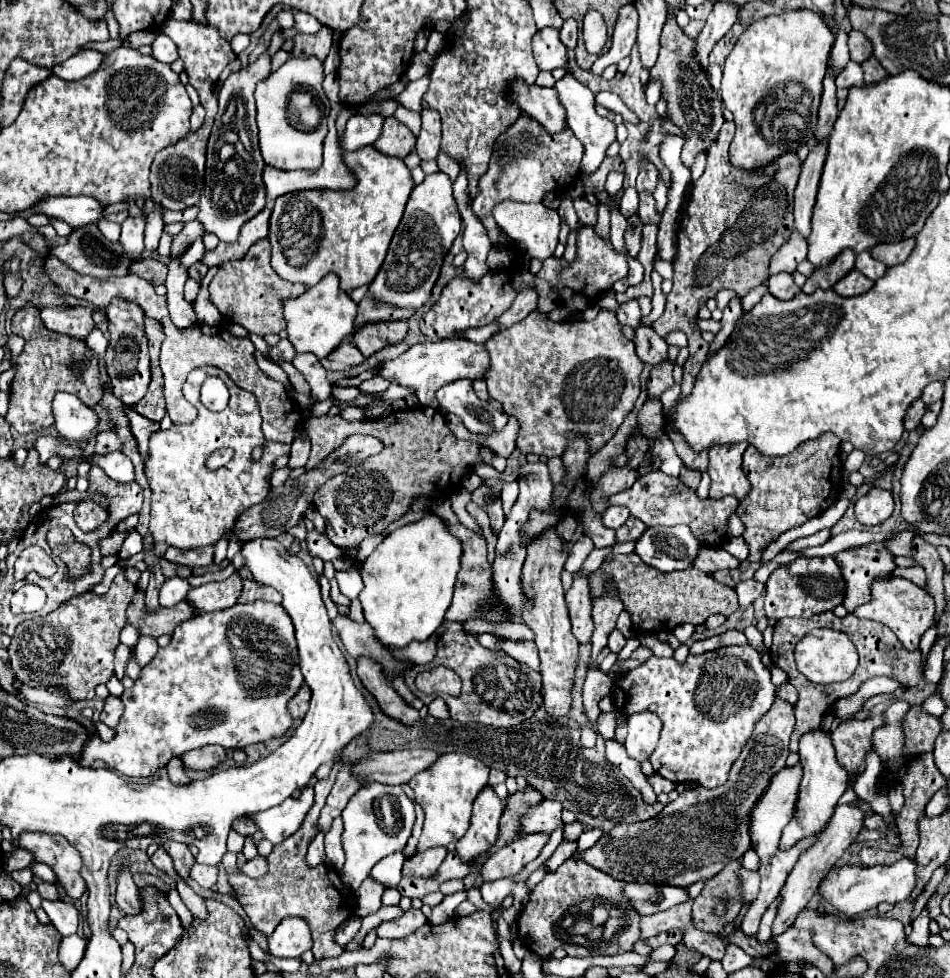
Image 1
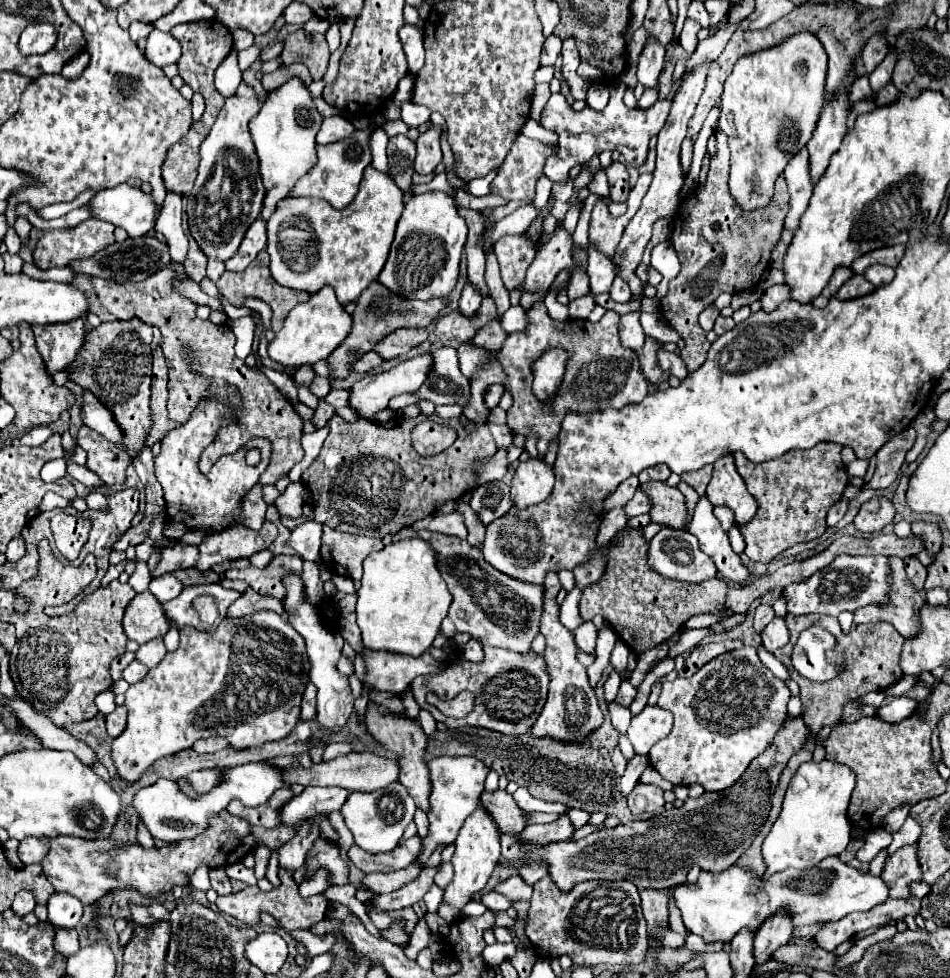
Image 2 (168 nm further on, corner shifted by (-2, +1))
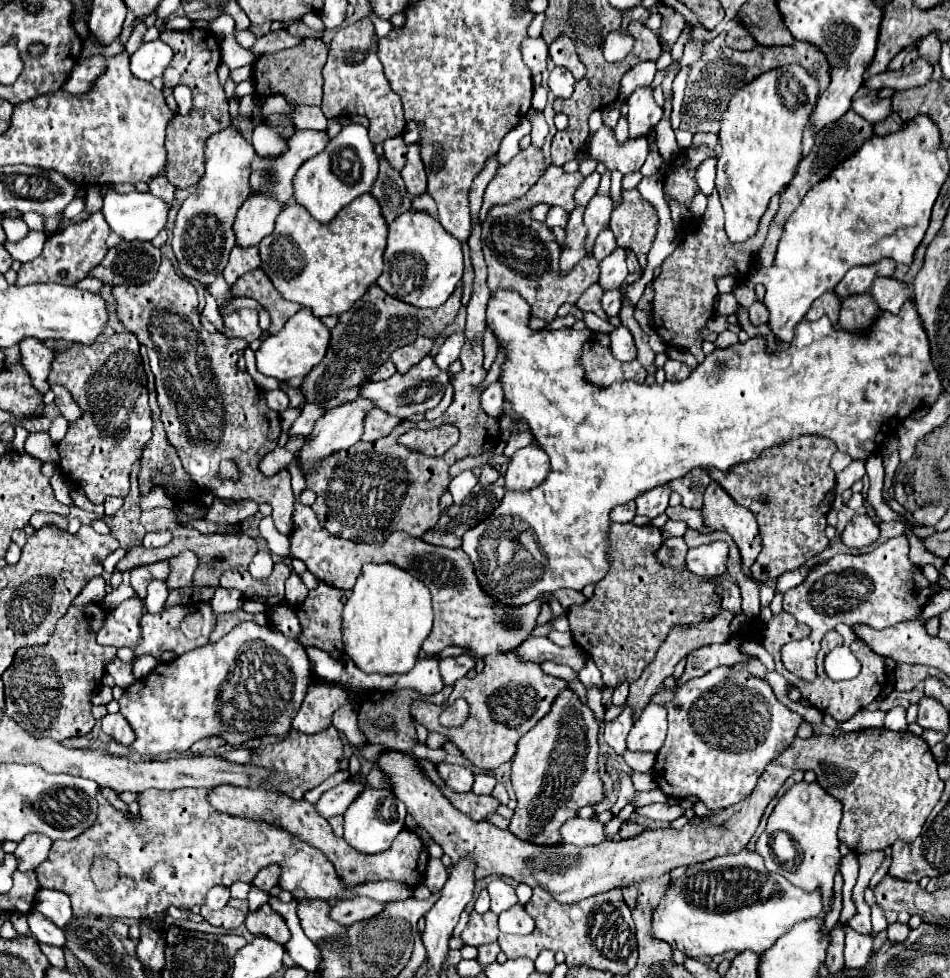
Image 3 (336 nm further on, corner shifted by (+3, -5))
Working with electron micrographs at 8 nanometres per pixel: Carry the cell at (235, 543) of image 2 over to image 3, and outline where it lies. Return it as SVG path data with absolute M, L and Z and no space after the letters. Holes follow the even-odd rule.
M184 550L178 556L170 558L170 572L166 578L166 586L168 590L174 588L182 588L182 586L190 586L192 582L192 572L196 570L196 556L192 556L192 552Z

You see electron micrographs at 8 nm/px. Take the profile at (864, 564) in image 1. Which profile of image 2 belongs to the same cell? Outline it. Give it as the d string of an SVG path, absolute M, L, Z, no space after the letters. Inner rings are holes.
M891 556L891 582L889 582L889 600L883 604L869 604L855 610L855 622L891 622L897 632L905 638L913 636L919 630L919 608L925 604L925 592L915 592L909 578L905 576L903 558Z

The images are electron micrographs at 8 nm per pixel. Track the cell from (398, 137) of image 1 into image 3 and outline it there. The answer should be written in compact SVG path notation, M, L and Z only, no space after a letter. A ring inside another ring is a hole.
M380 158L380 172L378 172L376 184L372 186L370 194L378 200L378 204L382 208L382 216L388 224L396 216L408 212L410 204L412 204L412 198L408 196L408 192L404 188L404 180L402 180L400 172L396 172L384 158Z

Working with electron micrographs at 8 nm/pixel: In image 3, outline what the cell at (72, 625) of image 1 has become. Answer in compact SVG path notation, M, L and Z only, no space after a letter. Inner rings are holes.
M88 604L82 608L70 606L58 620L48 644L40 648L20 648L14 662L2 674L6 688L6 714L20 724L28 734L36 738L54 738L62 742L66 738L84 736L94 728L94 716L90 712L90 694L100 686L106 672L106 662L116 658L114 648L96 644L96 632L104 624L106 610L100 604Z

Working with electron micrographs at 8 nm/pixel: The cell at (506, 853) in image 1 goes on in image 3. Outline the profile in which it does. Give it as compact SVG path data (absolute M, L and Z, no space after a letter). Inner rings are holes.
M572 818L564 824L564 828L560 828L560 834L566 844L574 846L596 846L608 840L608 836L604 834L604 824L598 820Z

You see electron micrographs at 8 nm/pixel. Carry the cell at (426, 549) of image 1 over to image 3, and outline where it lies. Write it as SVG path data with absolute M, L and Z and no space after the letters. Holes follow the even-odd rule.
M364 564L342 612L344 654L366 674L406 674L416 664L430 630L432 600L428 588L392 564Z

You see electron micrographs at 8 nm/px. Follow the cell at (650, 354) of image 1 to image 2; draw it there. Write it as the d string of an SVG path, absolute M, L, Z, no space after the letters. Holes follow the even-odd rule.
M659 346L659 350L657 350L657 360L659 360L659 368L661 368L661 370L677 376L679 380L683 380L683 378L687 376L685 364L683 364L683 360L681 360L679 354L667 352L667 350L663 350L663 348Z

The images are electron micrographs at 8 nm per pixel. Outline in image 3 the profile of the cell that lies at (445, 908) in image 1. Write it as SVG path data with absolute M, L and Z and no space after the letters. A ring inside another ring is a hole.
M501 880L492 881L487 886L490 896L490 910L499 915L518 902L515 889Z

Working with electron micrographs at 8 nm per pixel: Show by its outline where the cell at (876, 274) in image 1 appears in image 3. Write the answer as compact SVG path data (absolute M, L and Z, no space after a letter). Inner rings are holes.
M876 278L872 286L872 298L880 304L884 312L898 314L904 302L912 298L912 288L894 278Z

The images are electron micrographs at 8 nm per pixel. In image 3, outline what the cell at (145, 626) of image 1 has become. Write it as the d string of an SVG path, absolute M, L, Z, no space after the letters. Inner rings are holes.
M136 598L124 600L112 612L106 614L106 620L96 632L96 640L102 646L128 646L136 648L136 640L140 640L140 618L142 618L142 602Z

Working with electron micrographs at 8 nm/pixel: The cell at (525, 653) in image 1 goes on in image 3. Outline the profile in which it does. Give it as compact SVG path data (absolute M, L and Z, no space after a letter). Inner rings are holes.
M296 458L288 466L288 472L292 476L292 492L294 492L294 514L292 514L294 530L290 534L290 558L302 560L306 568L320 582L332 584L340 590L354 588L354 582L362 566L368 562L394 564L406 570L408 574L416 576L430 590L432 606L434 606L434 626L422 644L422 650L428 656L438 654L446 646L468 646L472 648L472 652L484 658L488 654L508 652L508 648L516 648L516 644L524 642L530 636L532 628L536 626L536 616L540 612L540 600L534 600L532 604L520 608L504 608L480 588L472 570L472 562L460 548L450 550L442 546L422 544L420 538L412 538L400 530L392 532L384 544L352 542L352 540L332 536L316 518L312 508L298 502L298 496L306 488L306 480L304 476L300 476Z

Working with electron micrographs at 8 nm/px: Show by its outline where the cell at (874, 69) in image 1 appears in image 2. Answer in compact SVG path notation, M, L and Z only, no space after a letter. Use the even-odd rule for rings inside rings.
M889 82L889 84L885 84L885 86L883 86L883 88L877 92L875 104L877 104L877 106L891 104L891 102L897 98L897 94L899 94L899 90L895 88L895 84L893 84L893 82Z

